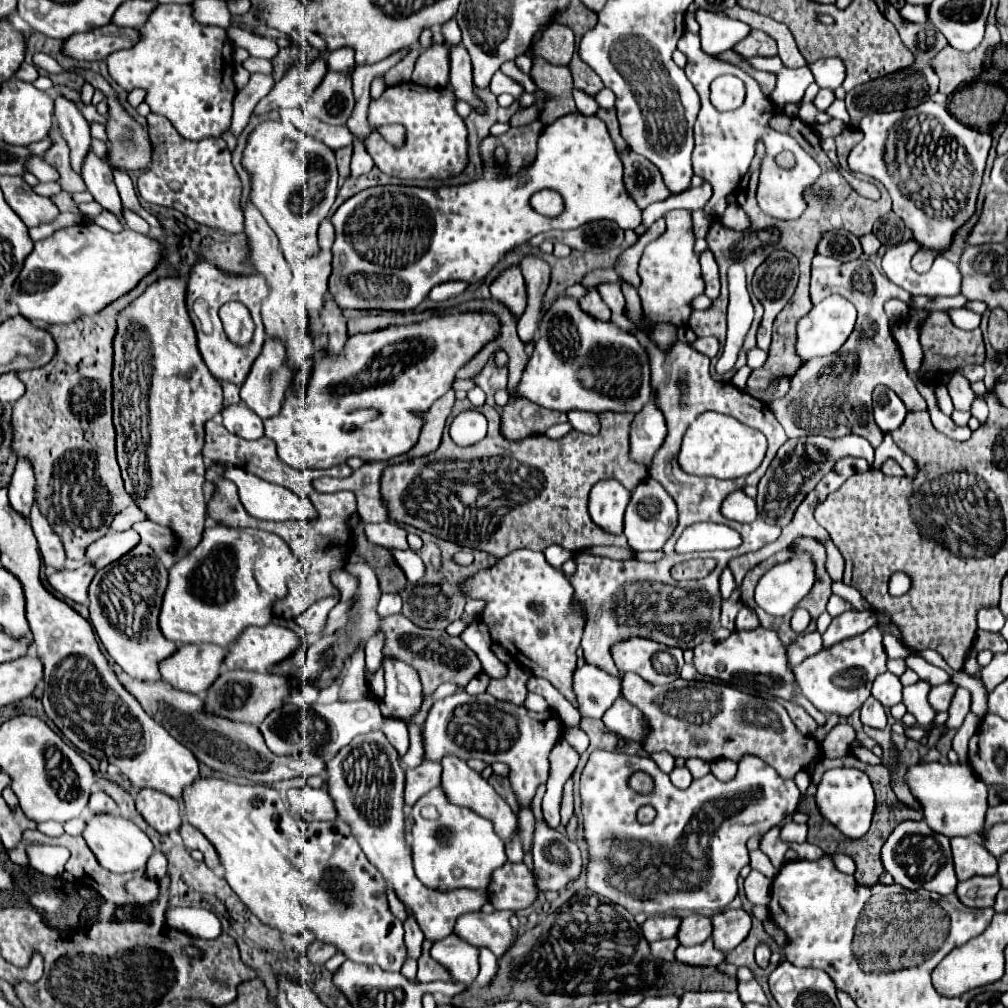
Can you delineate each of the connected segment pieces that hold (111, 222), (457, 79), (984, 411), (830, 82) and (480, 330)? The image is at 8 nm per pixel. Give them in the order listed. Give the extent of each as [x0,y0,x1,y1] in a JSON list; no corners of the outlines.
[[88,210,124,232],[448,44,486,112],[970,400,988,424],[810,58,844,90],[264,312,498,470]]

